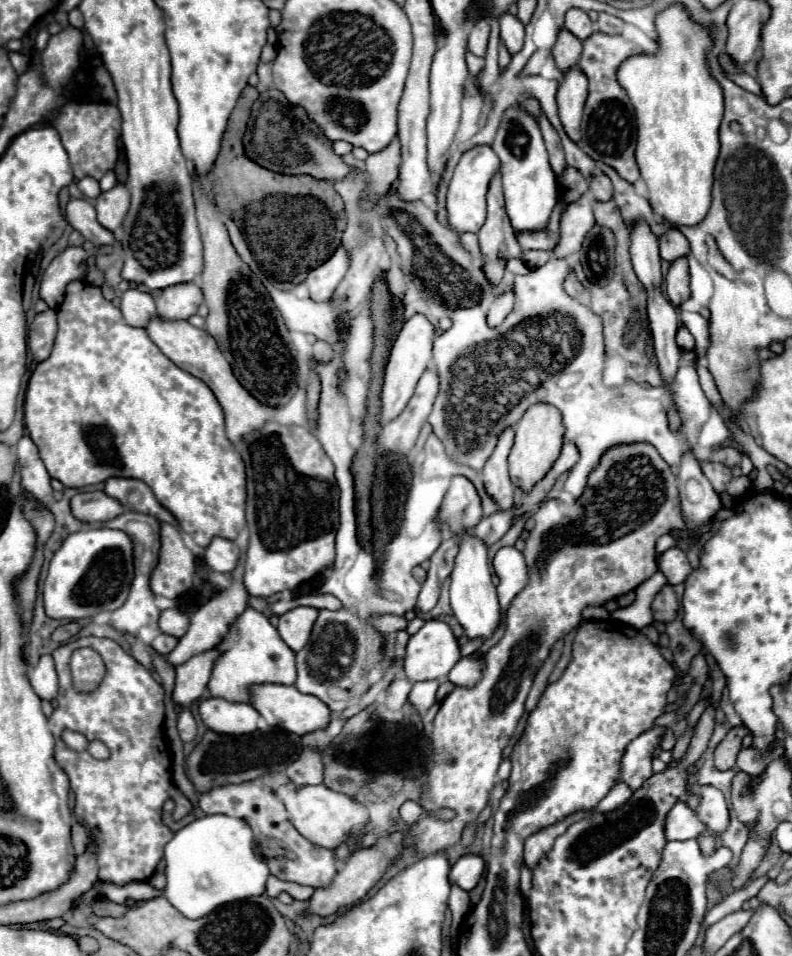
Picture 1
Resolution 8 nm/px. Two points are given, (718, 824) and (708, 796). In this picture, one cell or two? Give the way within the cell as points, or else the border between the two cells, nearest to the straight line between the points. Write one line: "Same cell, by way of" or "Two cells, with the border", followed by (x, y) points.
Same cell, by way of (717, 798)

